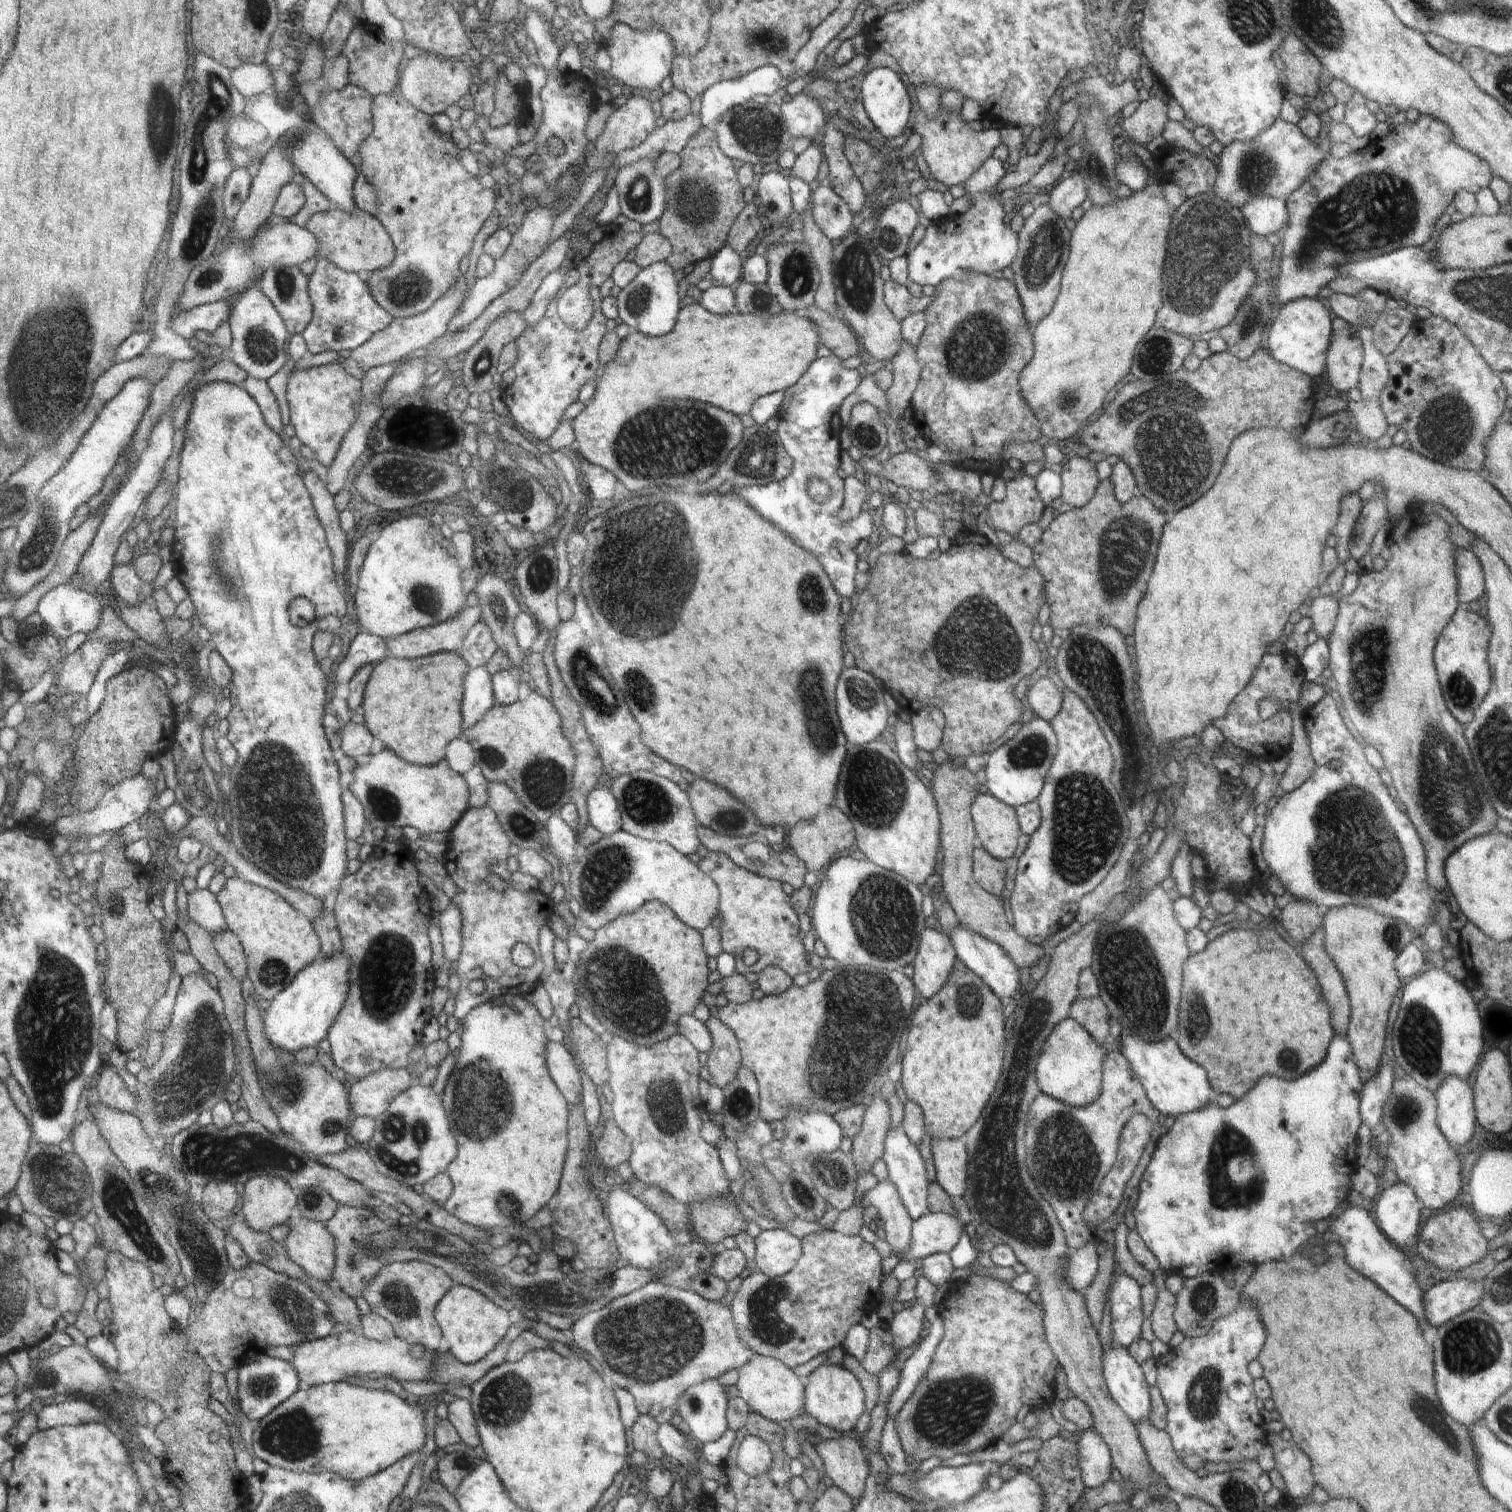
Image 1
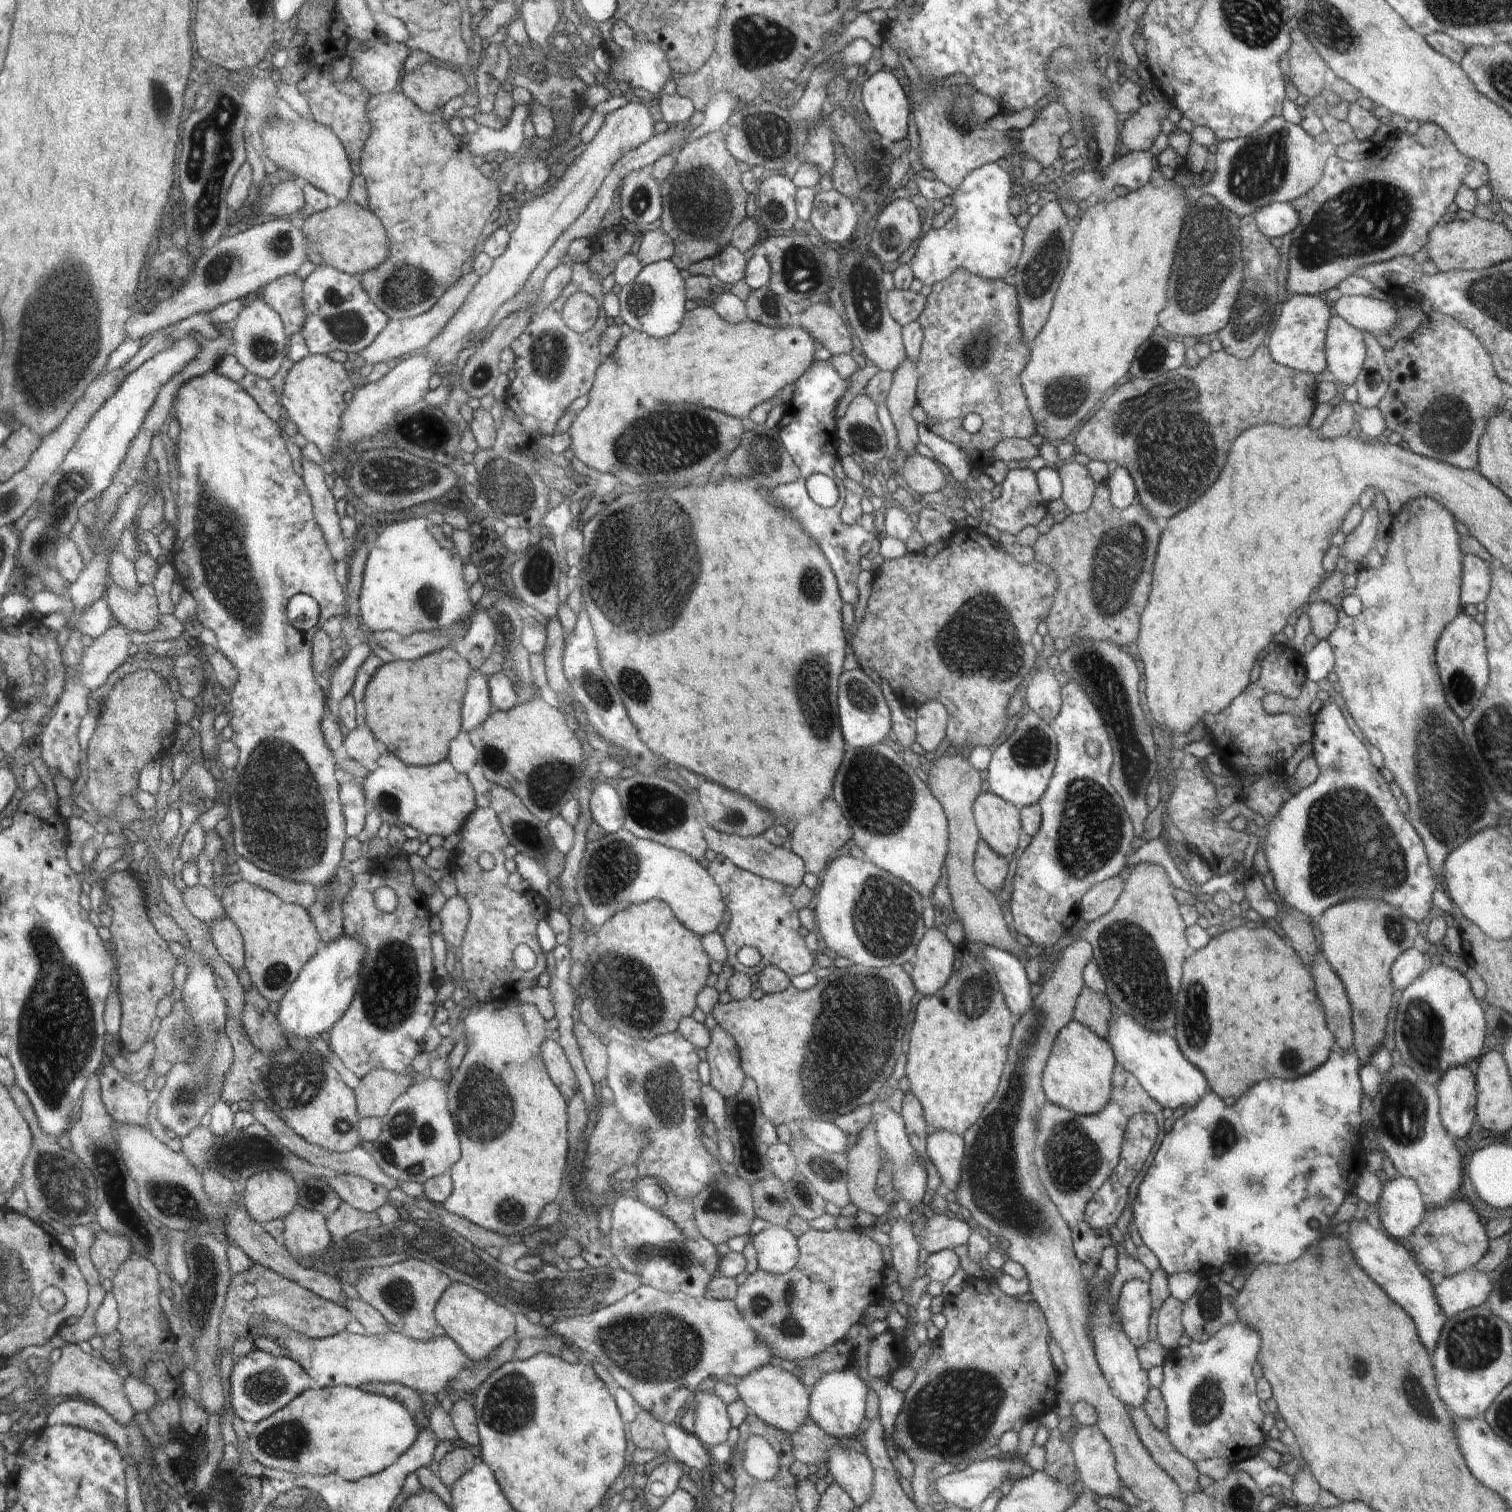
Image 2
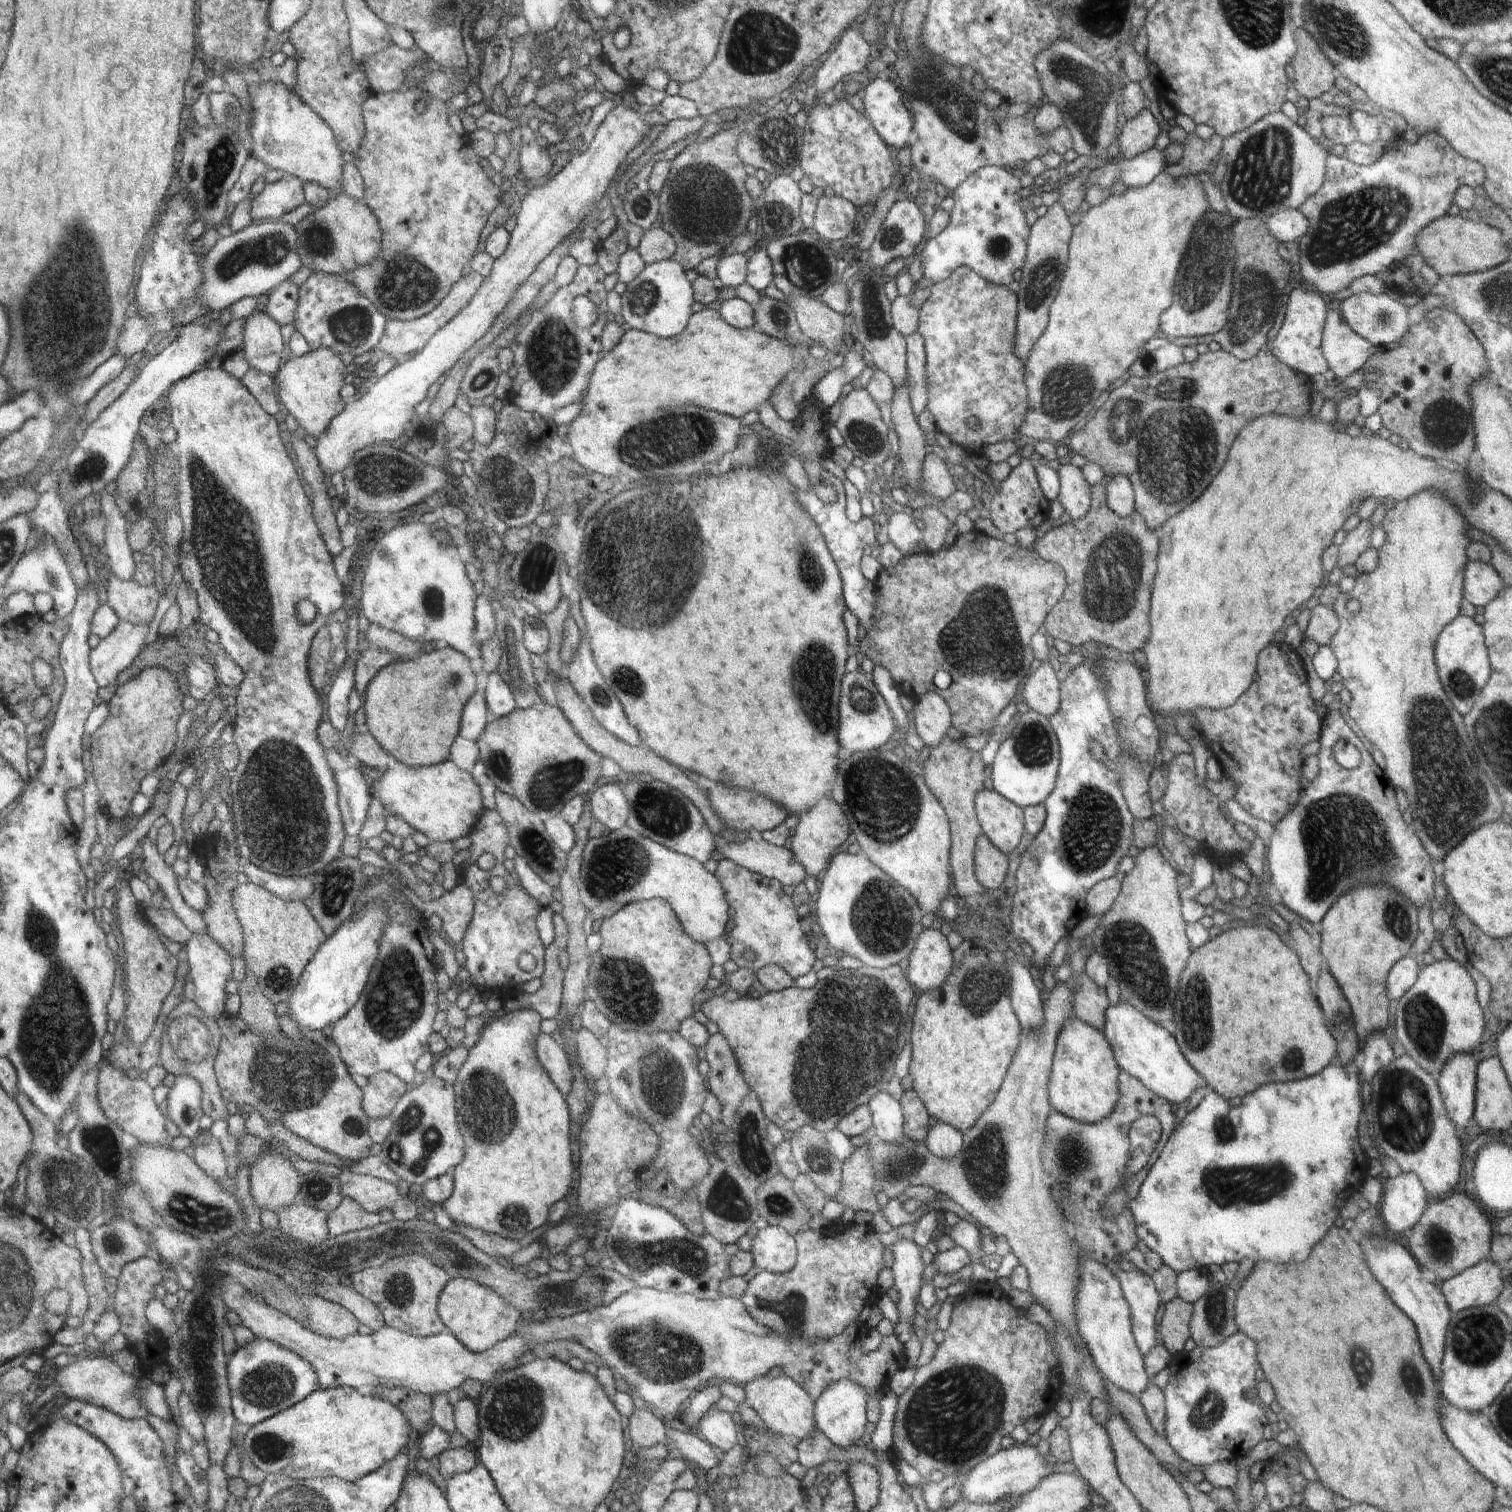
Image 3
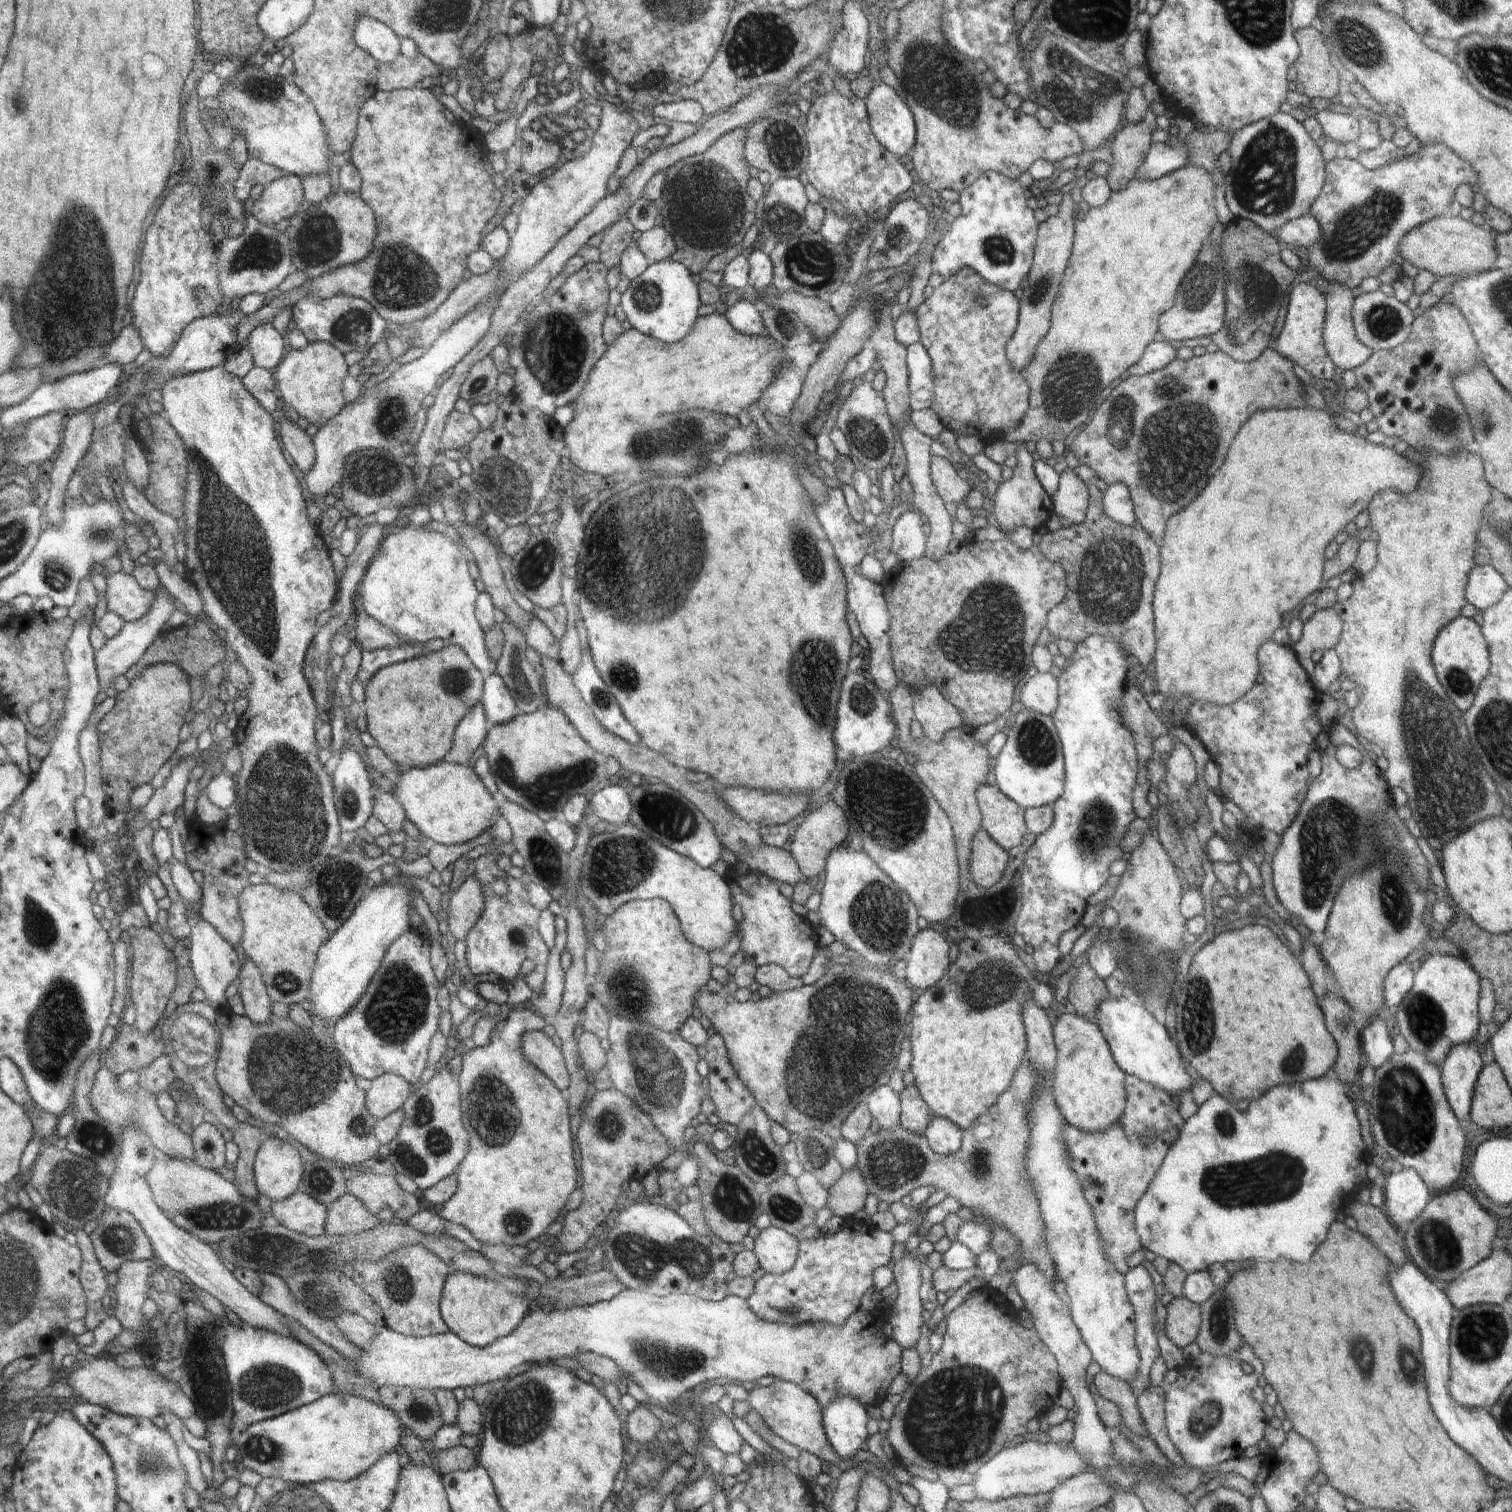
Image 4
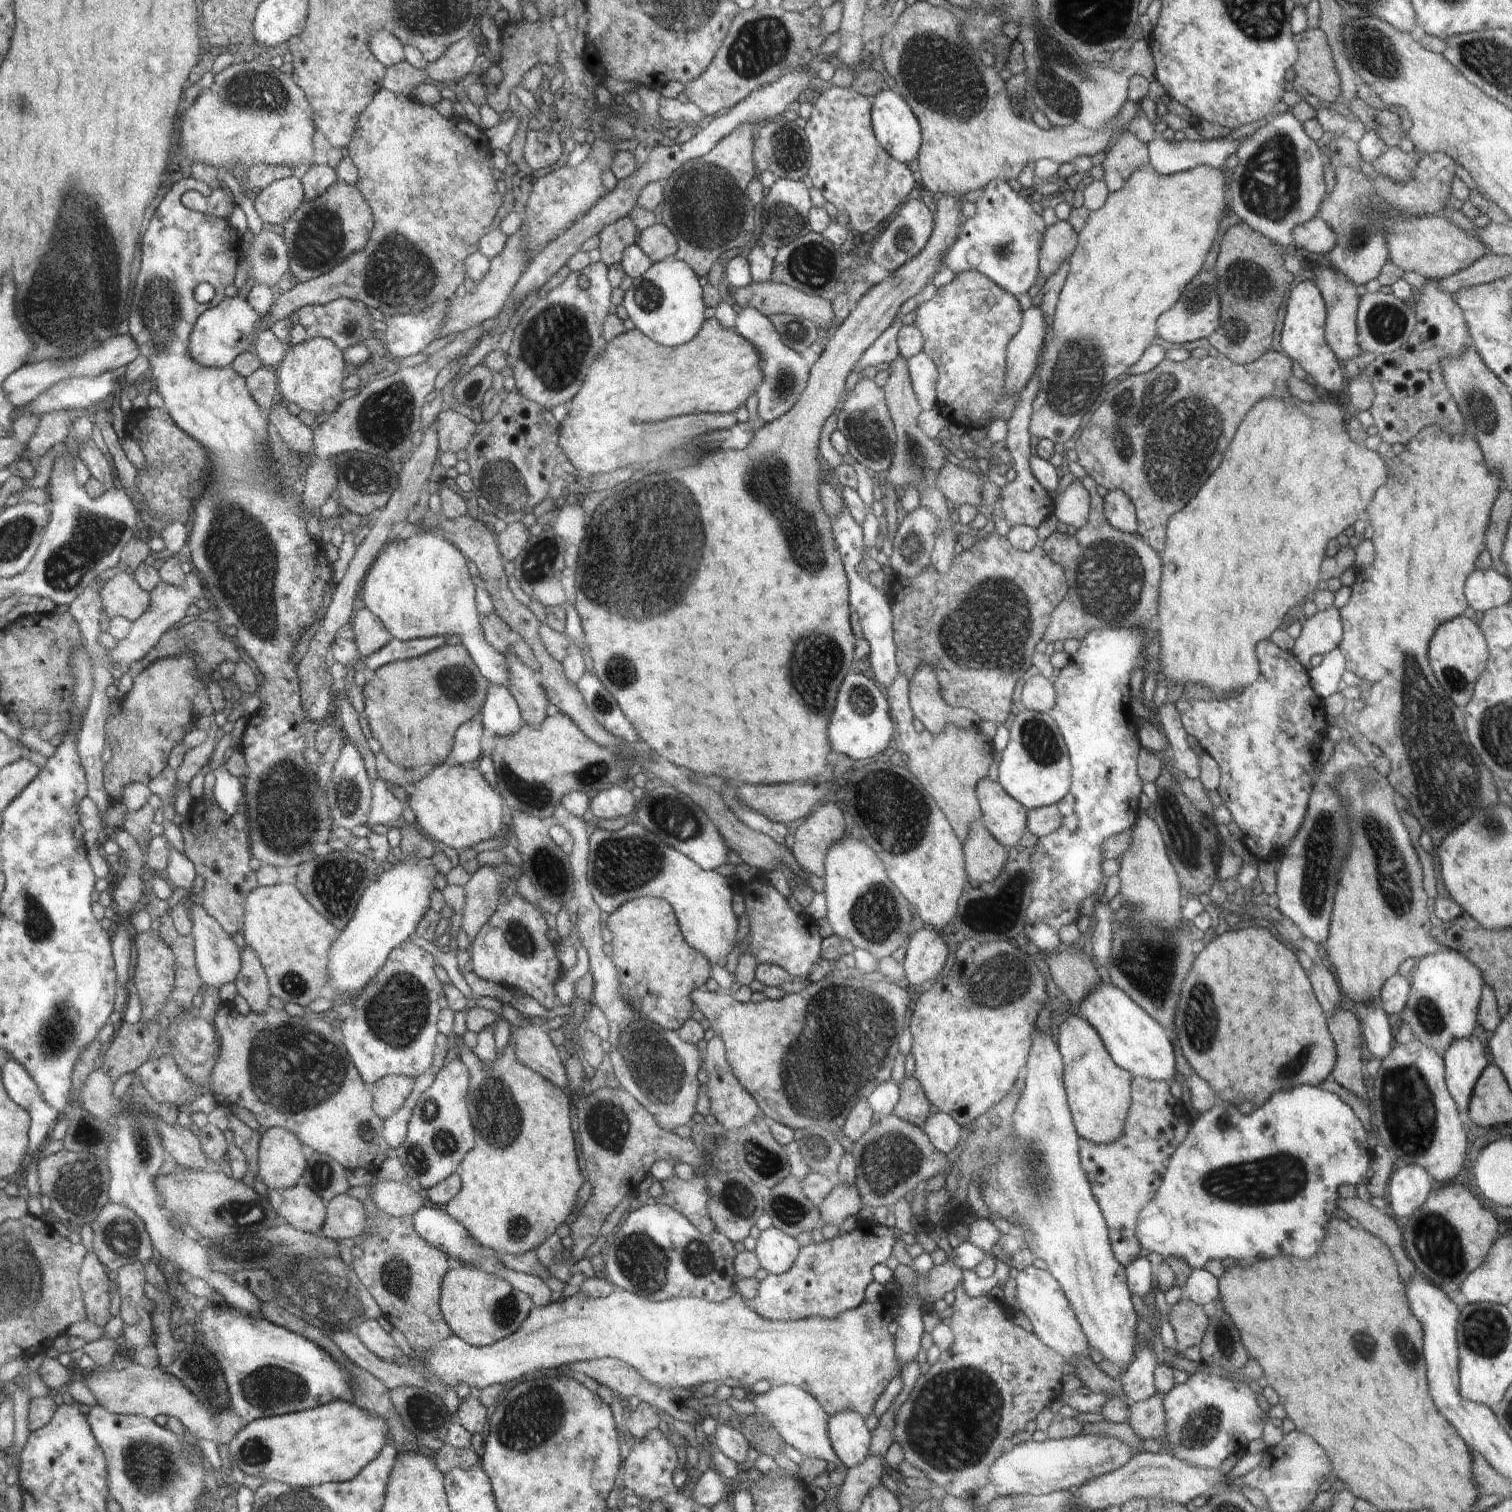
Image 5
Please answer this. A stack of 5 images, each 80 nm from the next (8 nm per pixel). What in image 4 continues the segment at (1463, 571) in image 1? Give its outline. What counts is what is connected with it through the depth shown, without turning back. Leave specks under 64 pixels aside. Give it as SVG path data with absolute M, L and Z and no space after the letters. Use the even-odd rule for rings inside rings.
M1474 565L1465 586L1466 602L1485 610L1495 605L1508 590L1504 577L1490 565Z

